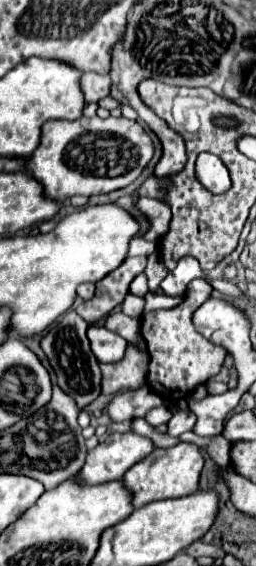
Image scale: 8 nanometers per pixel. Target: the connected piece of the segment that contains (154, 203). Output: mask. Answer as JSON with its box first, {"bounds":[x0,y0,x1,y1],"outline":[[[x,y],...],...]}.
{"bounds":[137,197,172,241],"outline":[[[144,197],[139,198],[137,207],[139,207],[139,211],[149,221],[149,229],[143,235],[143,239],[147,239],[147,241],[159,241],[165,235],[167,225],[169,225],[172,217],[169,205],[162,200]]]}

